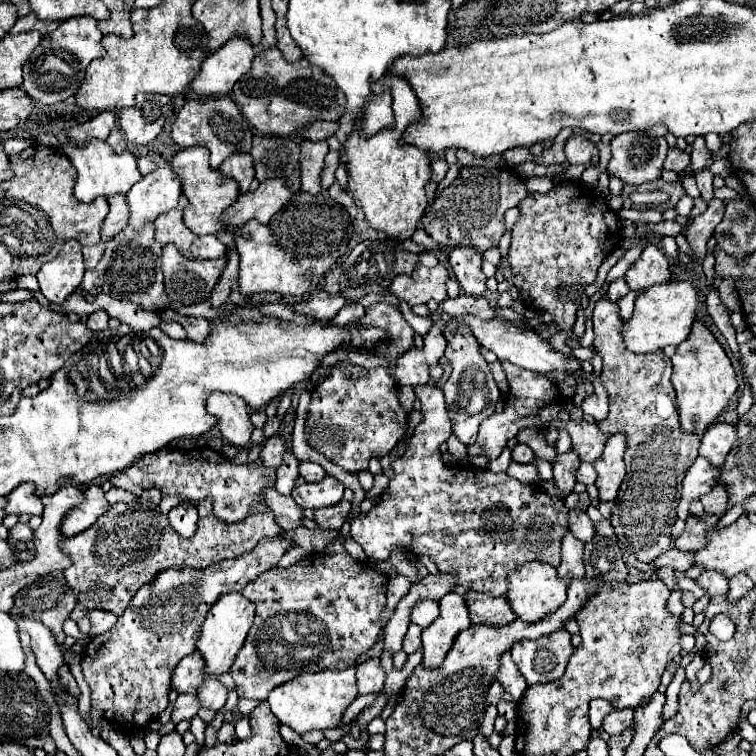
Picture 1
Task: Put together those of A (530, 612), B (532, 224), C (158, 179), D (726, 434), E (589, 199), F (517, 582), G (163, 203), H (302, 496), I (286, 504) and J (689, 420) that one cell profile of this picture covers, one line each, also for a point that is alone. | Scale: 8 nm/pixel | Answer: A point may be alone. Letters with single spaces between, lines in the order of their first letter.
A F
B E
C G
D
H
I
J

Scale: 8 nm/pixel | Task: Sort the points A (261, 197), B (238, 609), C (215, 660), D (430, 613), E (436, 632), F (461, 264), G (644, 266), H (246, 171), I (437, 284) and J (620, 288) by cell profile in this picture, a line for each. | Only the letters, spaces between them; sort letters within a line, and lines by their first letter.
A
B C
D
E
F
G
H
I
J

